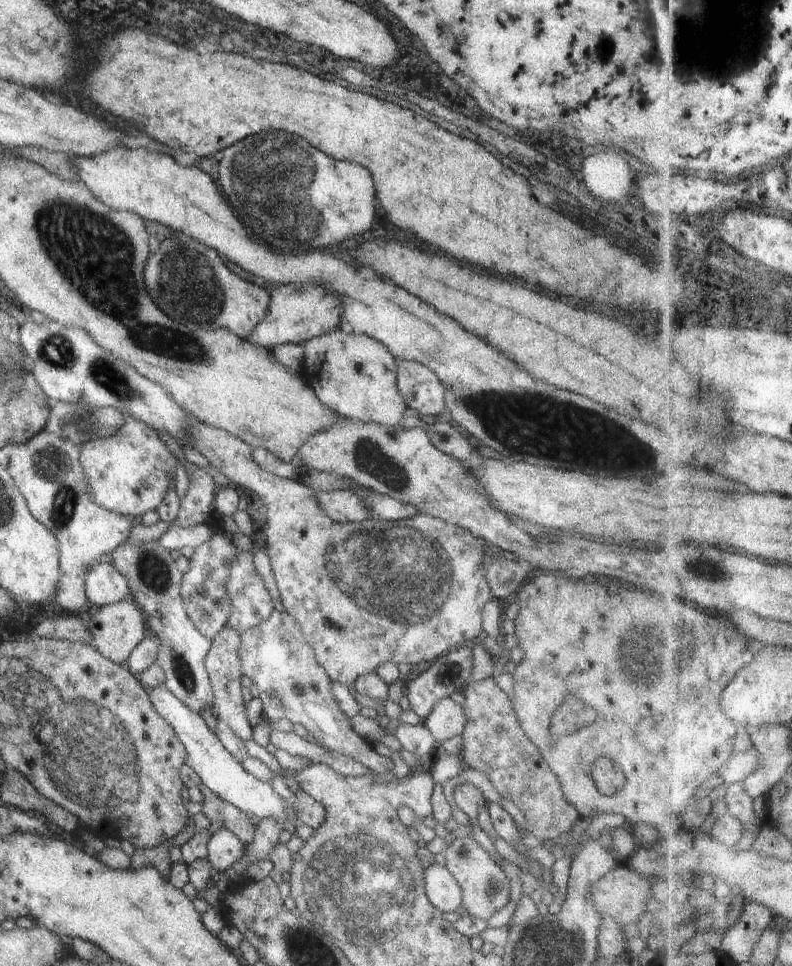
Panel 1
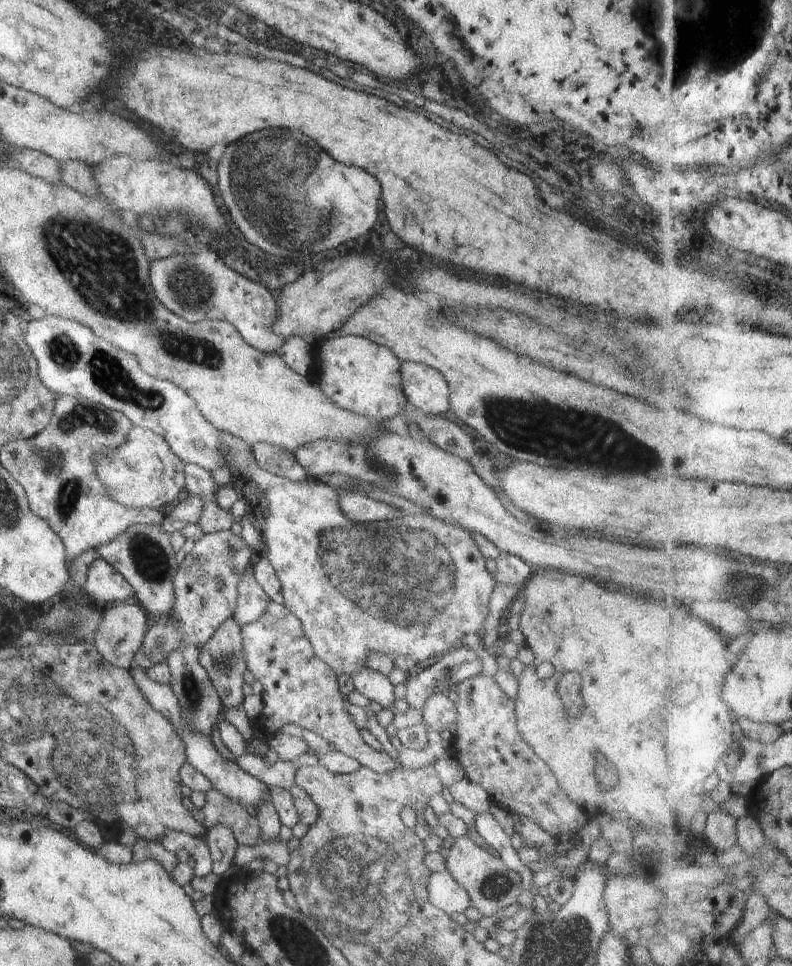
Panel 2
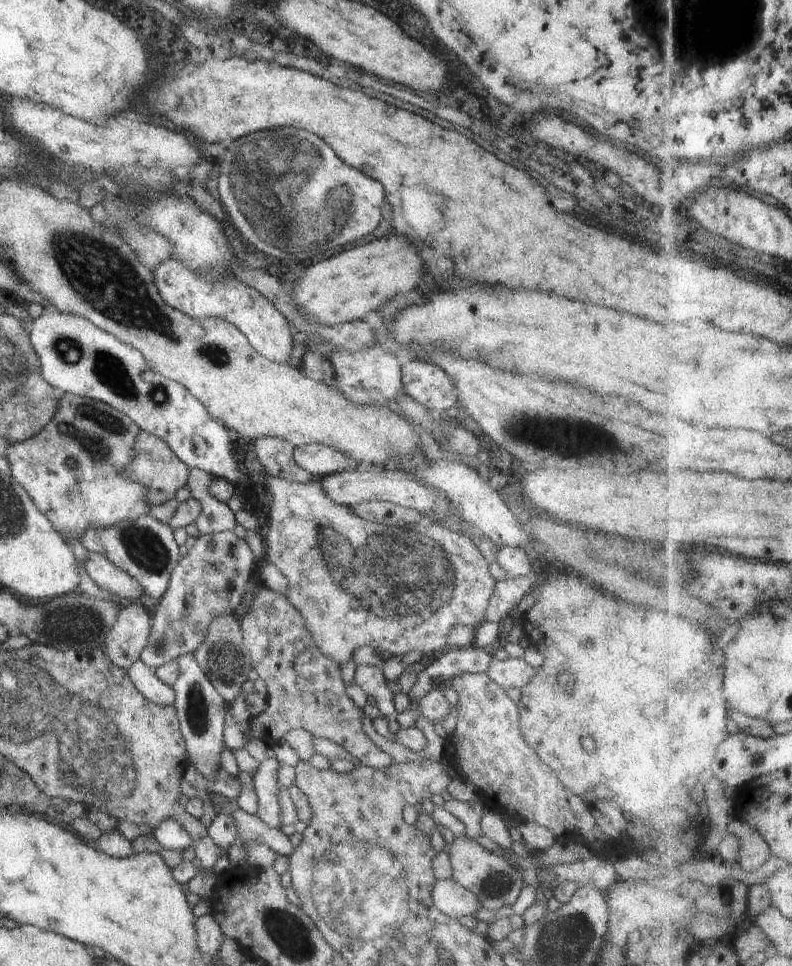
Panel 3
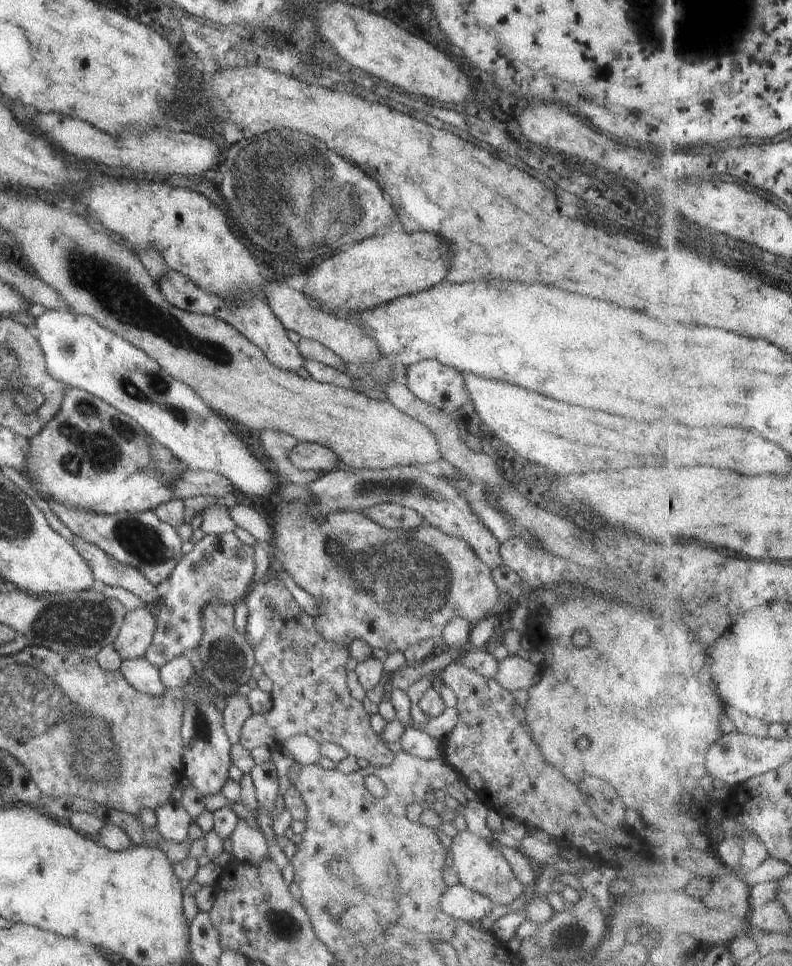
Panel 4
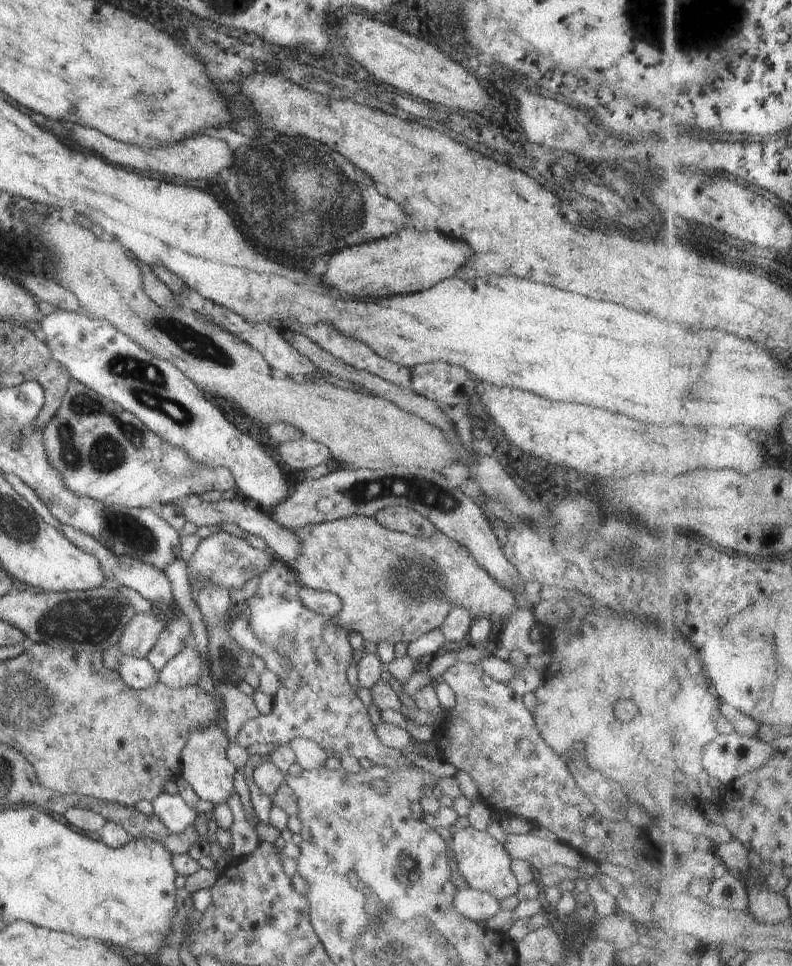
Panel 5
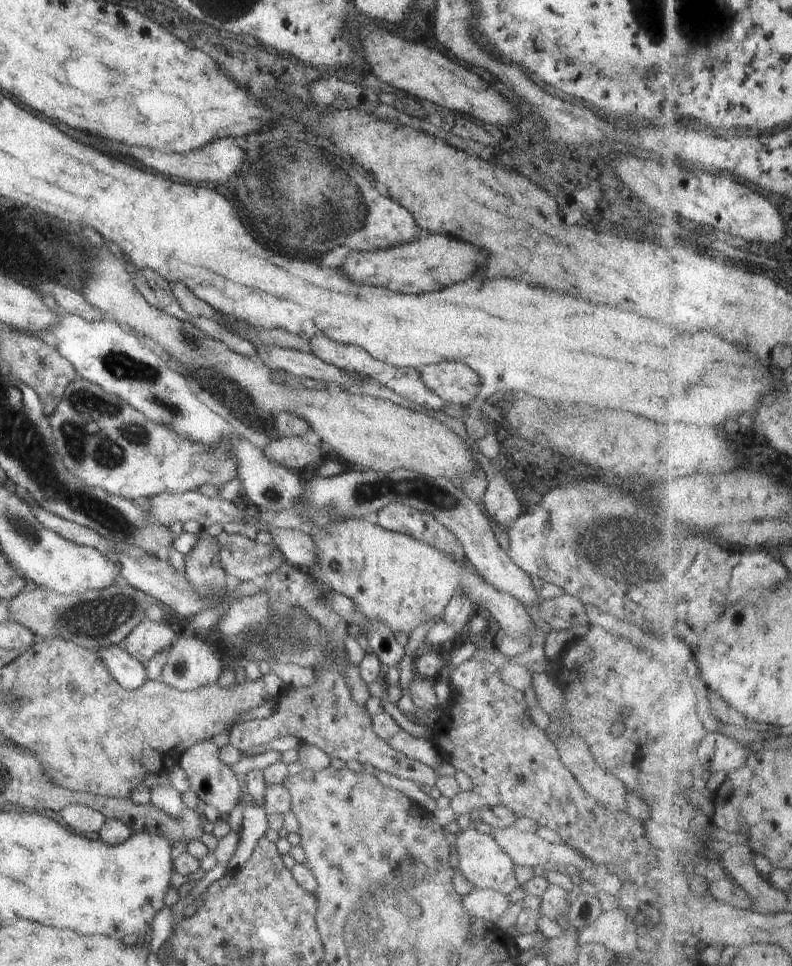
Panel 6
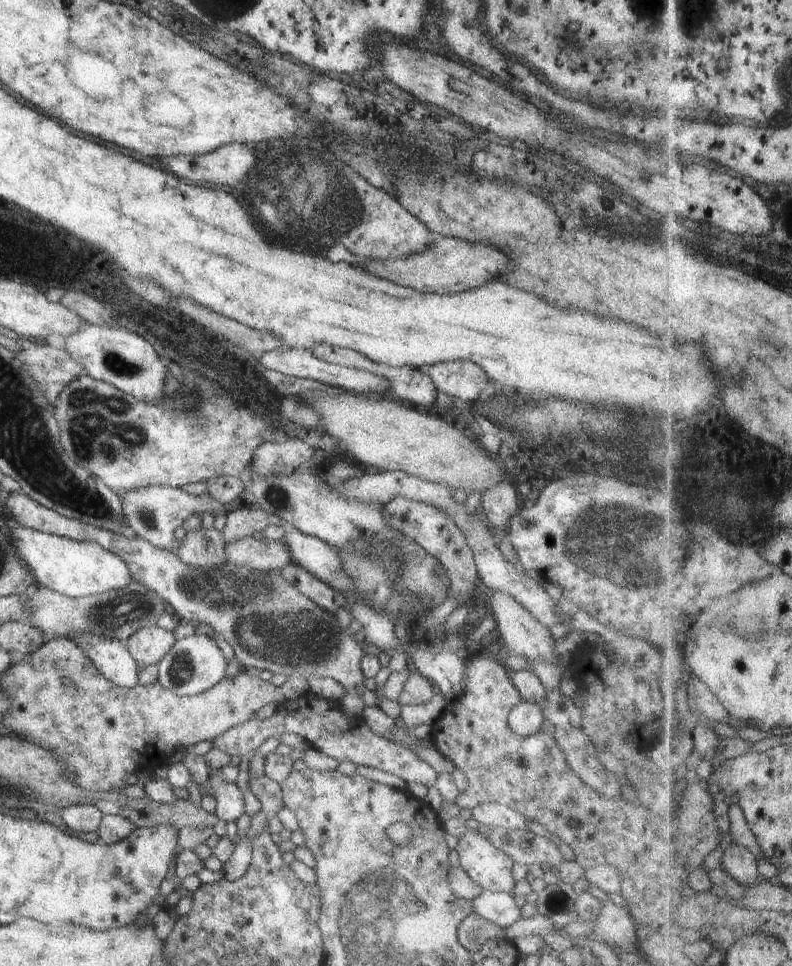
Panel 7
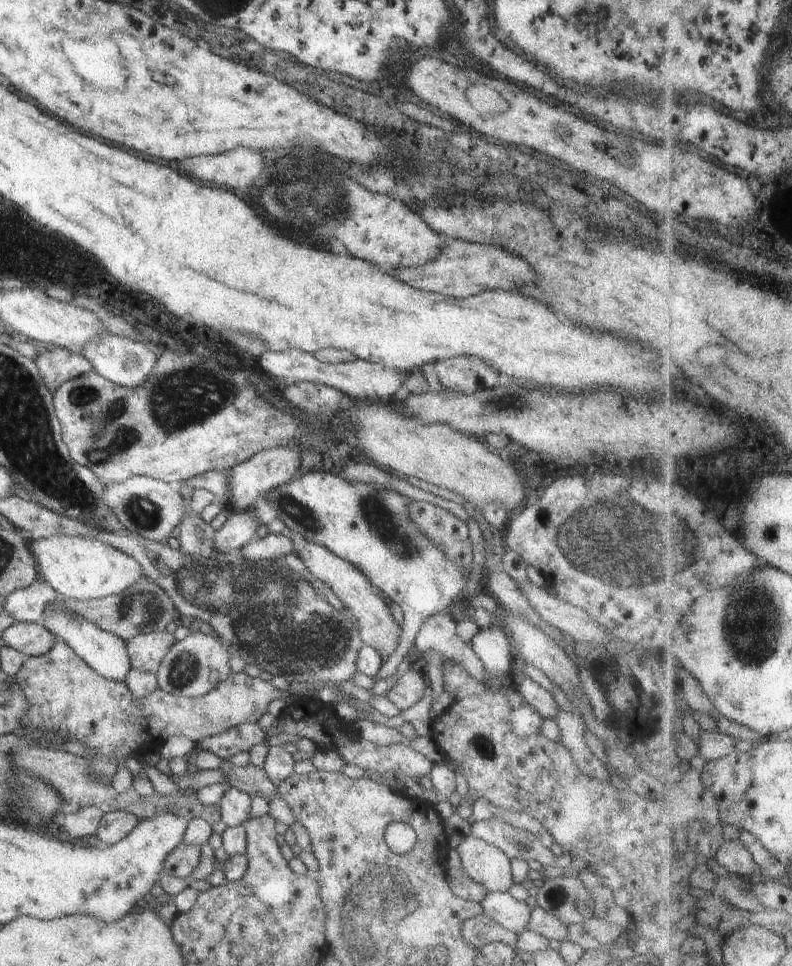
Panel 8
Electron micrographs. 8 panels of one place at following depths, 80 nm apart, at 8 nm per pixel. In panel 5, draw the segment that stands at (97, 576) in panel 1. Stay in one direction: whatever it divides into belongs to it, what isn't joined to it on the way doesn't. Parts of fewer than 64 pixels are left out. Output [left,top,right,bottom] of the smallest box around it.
[57,525,177,606]

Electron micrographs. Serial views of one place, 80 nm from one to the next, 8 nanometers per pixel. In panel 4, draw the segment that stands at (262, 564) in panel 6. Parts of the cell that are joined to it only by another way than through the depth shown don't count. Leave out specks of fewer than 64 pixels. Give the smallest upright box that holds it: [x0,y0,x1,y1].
[144,532,254,669]

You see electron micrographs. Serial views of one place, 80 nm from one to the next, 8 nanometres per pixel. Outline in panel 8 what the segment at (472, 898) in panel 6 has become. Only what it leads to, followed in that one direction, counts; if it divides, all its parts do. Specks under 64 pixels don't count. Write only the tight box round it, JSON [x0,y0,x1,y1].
[480,892,531,936]

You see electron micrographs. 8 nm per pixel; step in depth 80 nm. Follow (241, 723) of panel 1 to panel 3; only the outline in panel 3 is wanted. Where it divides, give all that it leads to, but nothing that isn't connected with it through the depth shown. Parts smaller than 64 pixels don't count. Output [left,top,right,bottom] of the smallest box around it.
[192,614,253,704]

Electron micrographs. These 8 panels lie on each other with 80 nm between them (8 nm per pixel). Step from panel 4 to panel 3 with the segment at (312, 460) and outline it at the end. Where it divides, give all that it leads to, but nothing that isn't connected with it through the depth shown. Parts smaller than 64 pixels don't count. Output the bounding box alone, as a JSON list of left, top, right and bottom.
[293,443,362,479]

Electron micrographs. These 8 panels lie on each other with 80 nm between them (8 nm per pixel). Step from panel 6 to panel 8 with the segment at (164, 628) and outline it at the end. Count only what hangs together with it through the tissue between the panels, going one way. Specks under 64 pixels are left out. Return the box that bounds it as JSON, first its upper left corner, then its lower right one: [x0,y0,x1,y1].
[127,631,175,675]

